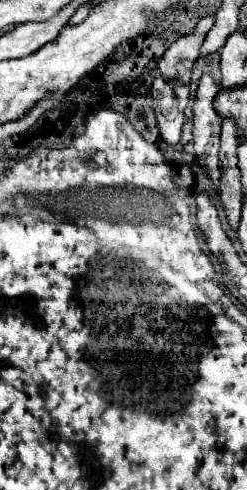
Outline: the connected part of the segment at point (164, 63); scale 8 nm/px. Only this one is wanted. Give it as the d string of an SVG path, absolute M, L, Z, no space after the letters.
M205 16L199 20L197 28L175 40L169 50L163 54L161 62L159 62L159 74L163 80L171 82L171 80L179 80L181 84L189 84L191 80L191 68L193 68L193 62L199 58L199 48L207 36L207 32L211 30L213 26L213 16Z

